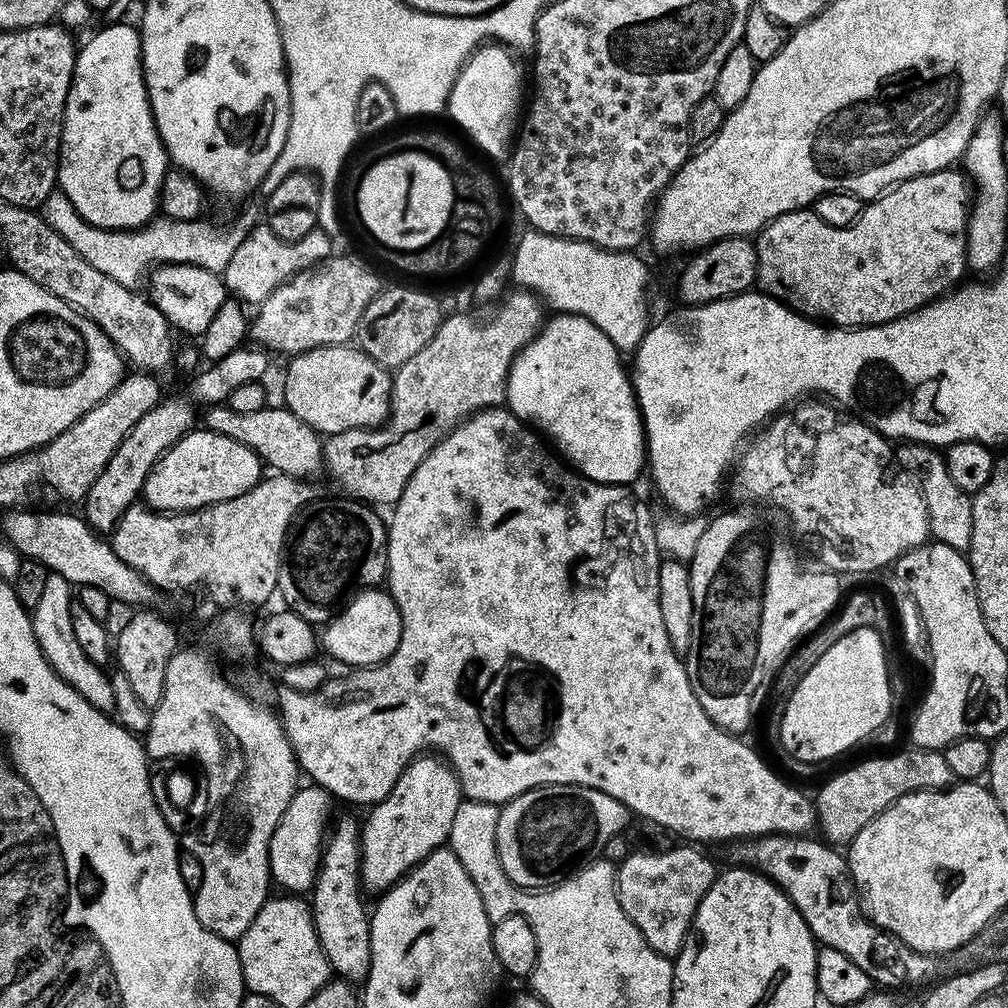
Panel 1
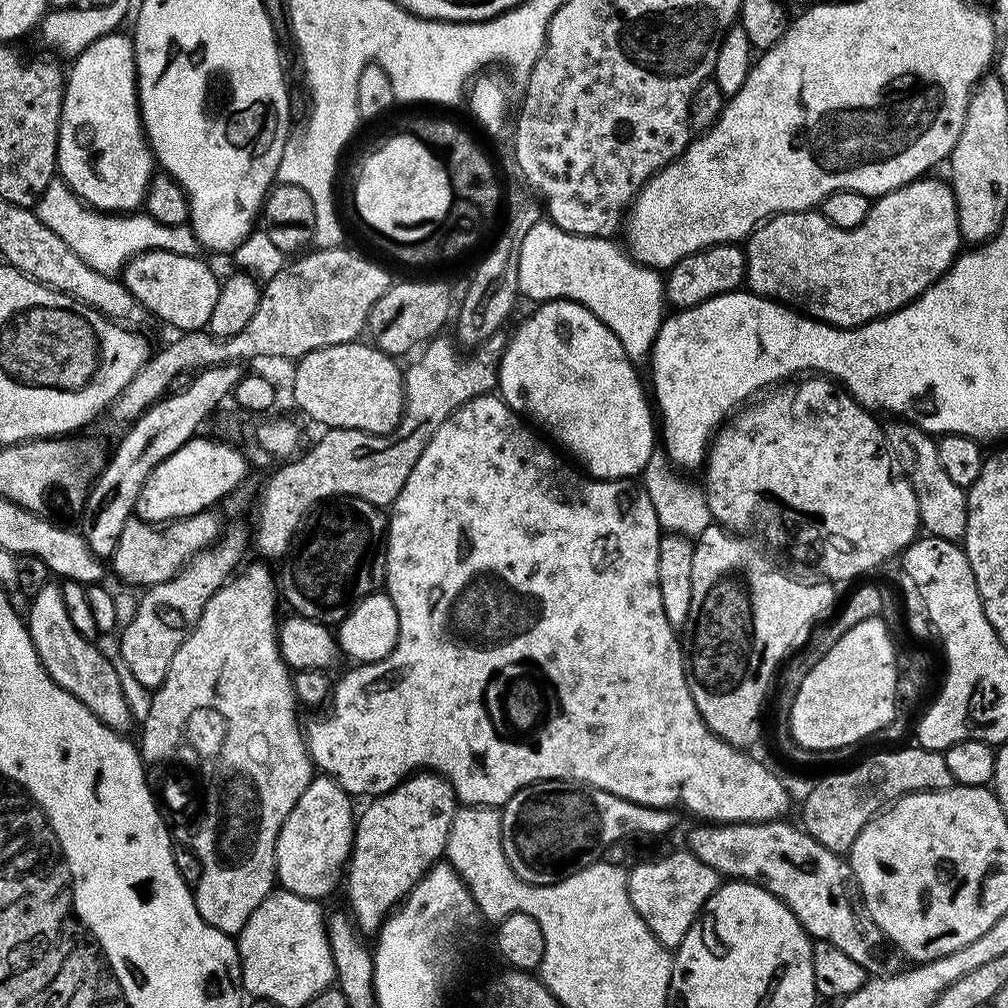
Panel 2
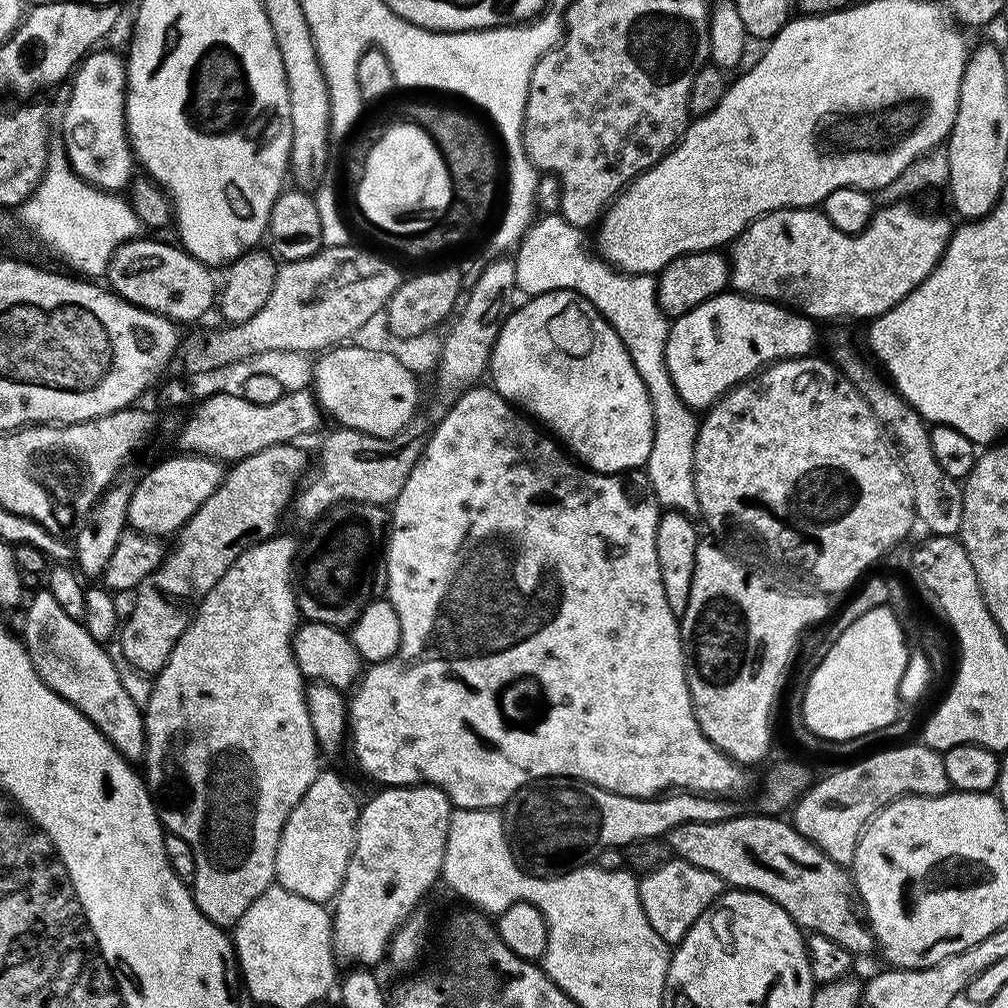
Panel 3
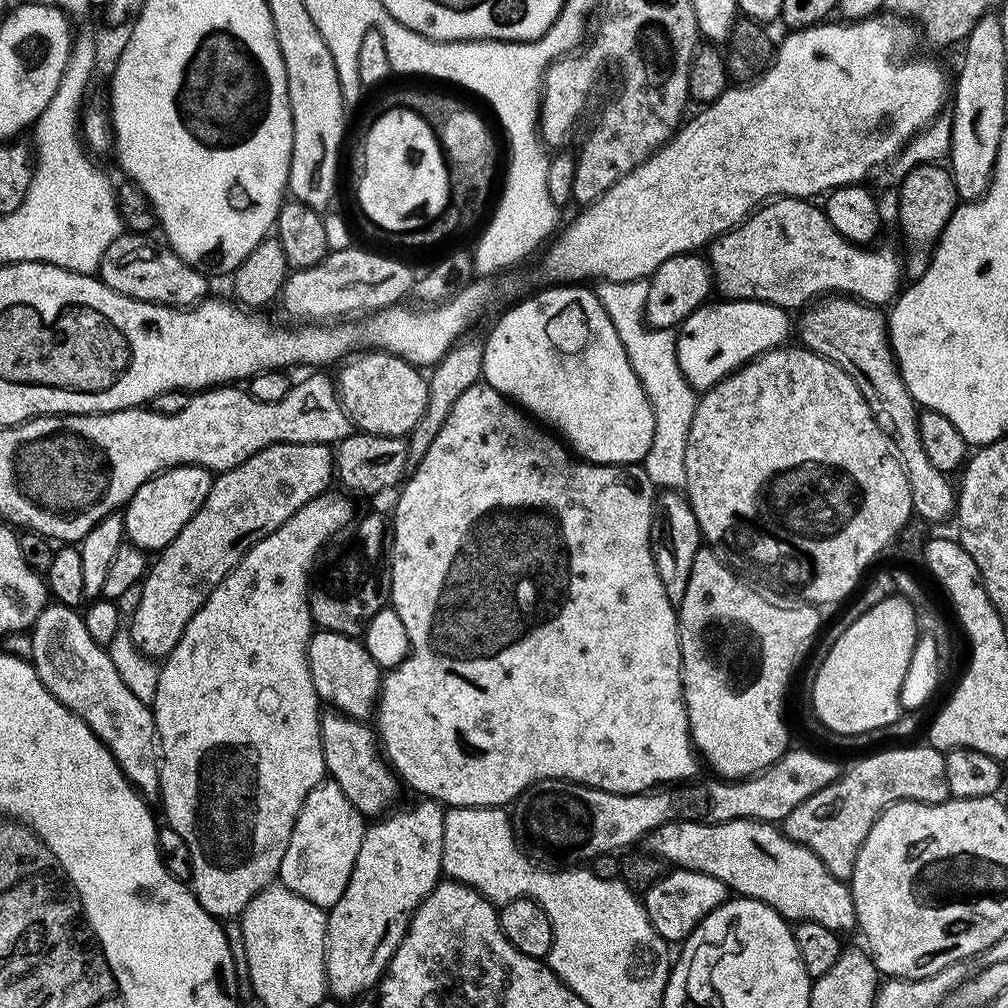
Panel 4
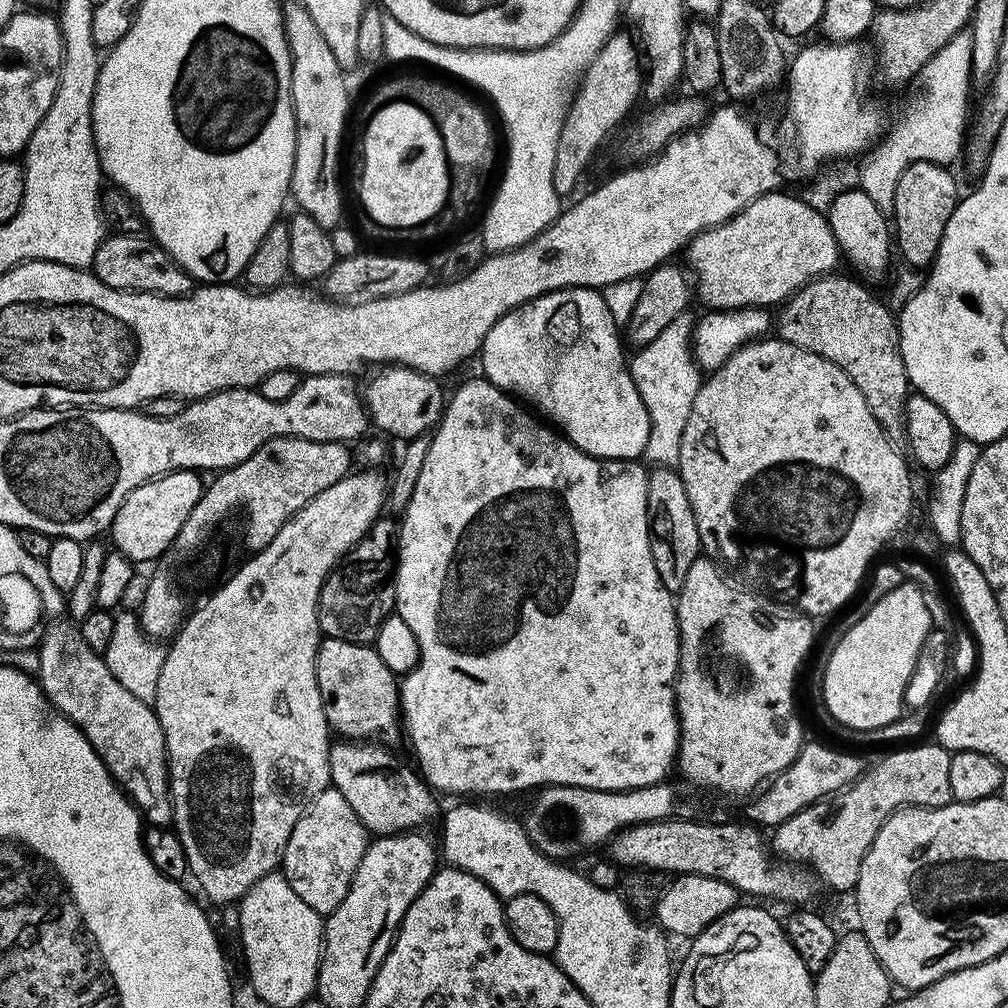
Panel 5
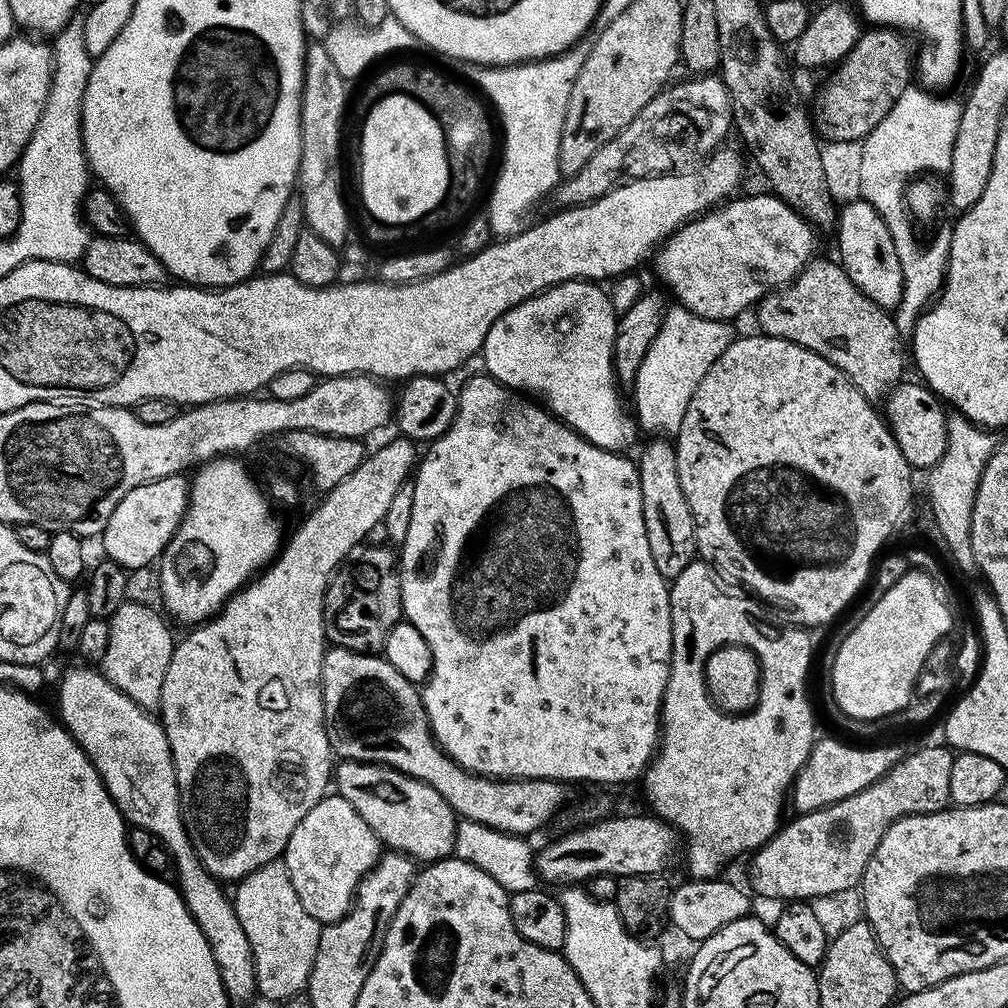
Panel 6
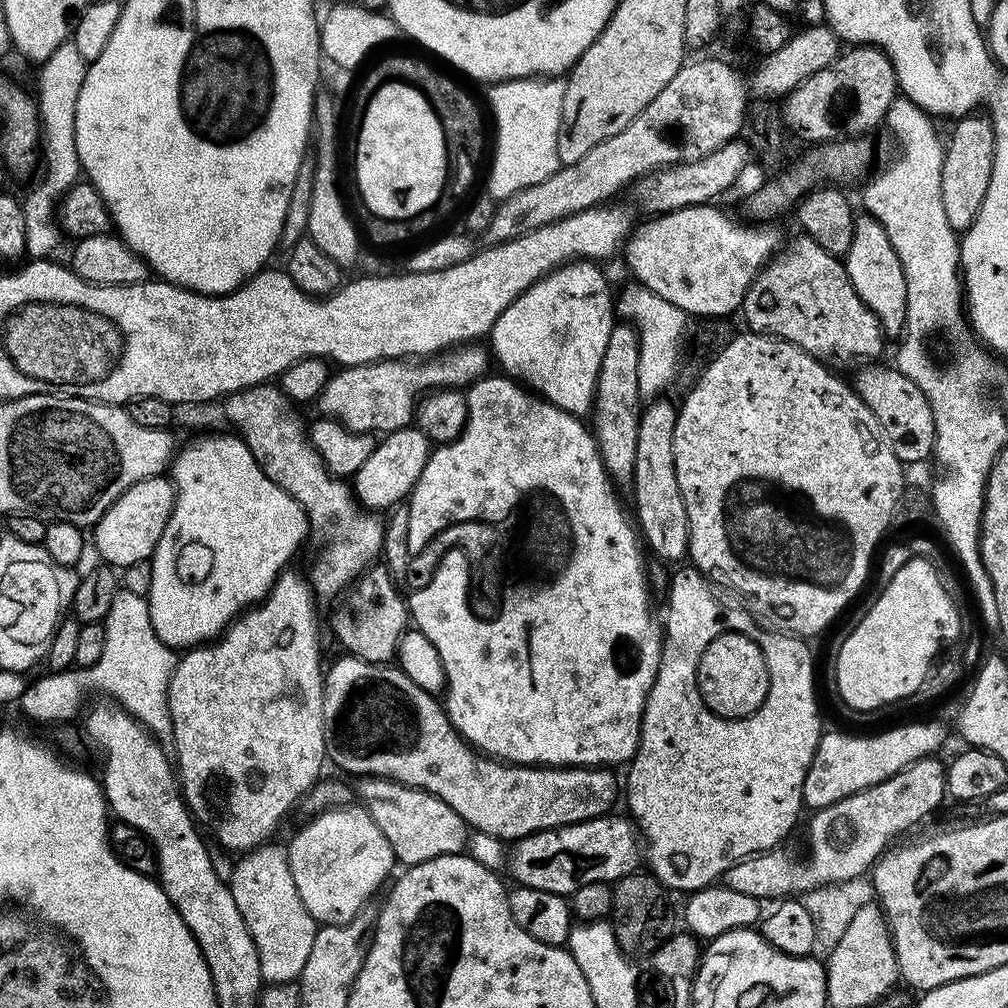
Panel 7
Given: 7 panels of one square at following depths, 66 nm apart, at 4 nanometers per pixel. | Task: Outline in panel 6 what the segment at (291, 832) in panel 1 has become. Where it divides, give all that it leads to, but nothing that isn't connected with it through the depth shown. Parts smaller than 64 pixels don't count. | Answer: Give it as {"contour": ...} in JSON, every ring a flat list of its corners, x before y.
{"contour":[[338,794,325,795,324,799,318,801,312,809,294,826,294,834,290,834,290,842,286,842,286,850,283,854,283,862,290,874,290,882,294,882,294,894,298,894,298,902,306,909,306,914,314,918,320,925,332,924,347,914,352,906,361,878,378,863,382,855,380,839,362,822,362,814,346,802]]}

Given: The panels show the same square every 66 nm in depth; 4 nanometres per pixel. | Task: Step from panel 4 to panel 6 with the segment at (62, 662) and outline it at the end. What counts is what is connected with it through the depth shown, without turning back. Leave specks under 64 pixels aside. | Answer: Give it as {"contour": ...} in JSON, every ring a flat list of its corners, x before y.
{"contour":[[92,666,68,668,60,676,60,689,56,692,56,700,60,703,58,719,67,728,68,733,75,738,78,746,90,758,94,770,102,778,110,798,118,806,129,825,146,830,158,838,170,850,176,866,175,883,180,890,180,896,186,902,194,922,206,934,206,942,210,942,210,950,214,954,214,962,218,962,218,974,222,978,222,986,228,995,229,1005,248,1004,257,999,256,971,254,970,254,954,250,946,250,938,246,938,246,930,242,930,242,922,238,922,235,903,223,892,221,881,202,866,190,838,186,834,186,826,180,809,178,794,178,778,174,774,174,762,170,754,170,742,166,738,166,730,159,719,149,709,138,706,138,702,130,699,118,686,109,682,103,671]]}

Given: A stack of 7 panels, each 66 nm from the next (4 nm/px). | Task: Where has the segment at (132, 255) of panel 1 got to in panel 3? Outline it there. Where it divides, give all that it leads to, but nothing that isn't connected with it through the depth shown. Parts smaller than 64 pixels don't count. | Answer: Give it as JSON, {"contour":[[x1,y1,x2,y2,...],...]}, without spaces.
{"contour":[[60,146,49,147,46,174,42,174,38,190,21,205,20,220,23,227,25,224,32,230,37,240,74,268,75,273,92,280,107,273,109,260,118,245,137,239,142,230,140,219,127,199,86,183,72,169]]}

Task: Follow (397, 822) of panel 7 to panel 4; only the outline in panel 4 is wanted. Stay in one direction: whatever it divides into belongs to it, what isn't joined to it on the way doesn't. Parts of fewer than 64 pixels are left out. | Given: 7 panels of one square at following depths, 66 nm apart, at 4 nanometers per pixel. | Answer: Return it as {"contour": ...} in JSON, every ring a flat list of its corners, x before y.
{"contour":[[328,710,320,718,320,741,324,771,330,777,331,783,340,787,342,794,350,798,361,816,379,818,385,815,393,807,392,799,396,796,398,777,384,759,374,739,373,729,367,723,354,720,342,712]]}

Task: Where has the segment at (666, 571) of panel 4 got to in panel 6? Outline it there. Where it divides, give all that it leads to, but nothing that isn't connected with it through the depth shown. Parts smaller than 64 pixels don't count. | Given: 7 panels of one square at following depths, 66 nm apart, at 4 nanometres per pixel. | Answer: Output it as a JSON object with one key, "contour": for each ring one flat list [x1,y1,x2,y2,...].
{"contour":[[652,438,638,455,640,469,640,485,642,486,642,514,646,522,646,538,650,542,650,554,654,558,654,566,658,566,658,574,671,582,676,579,692,560,697,559,696,527,690,514,690,506,686,502,686,494,682,494,682,482,678,482,678,462,676,449,667,439]]}

